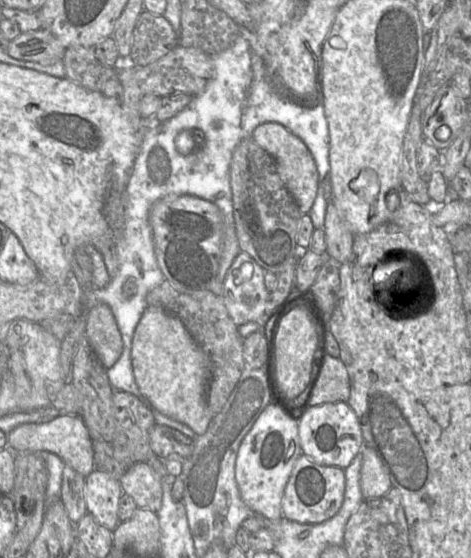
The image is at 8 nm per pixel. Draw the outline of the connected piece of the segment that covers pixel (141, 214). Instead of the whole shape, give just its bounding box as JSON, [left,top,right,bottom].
[82,26,330,409]

